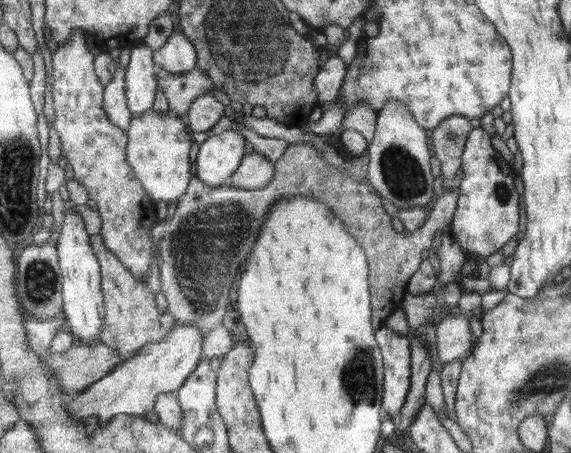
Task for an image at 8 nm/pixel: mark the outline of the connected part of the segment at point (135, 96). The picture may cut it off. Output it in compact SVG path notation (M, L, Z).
M144 42L131 48L130 64L126 69L125 95L134 116L143 115L157 99L157 66L153 50Z

